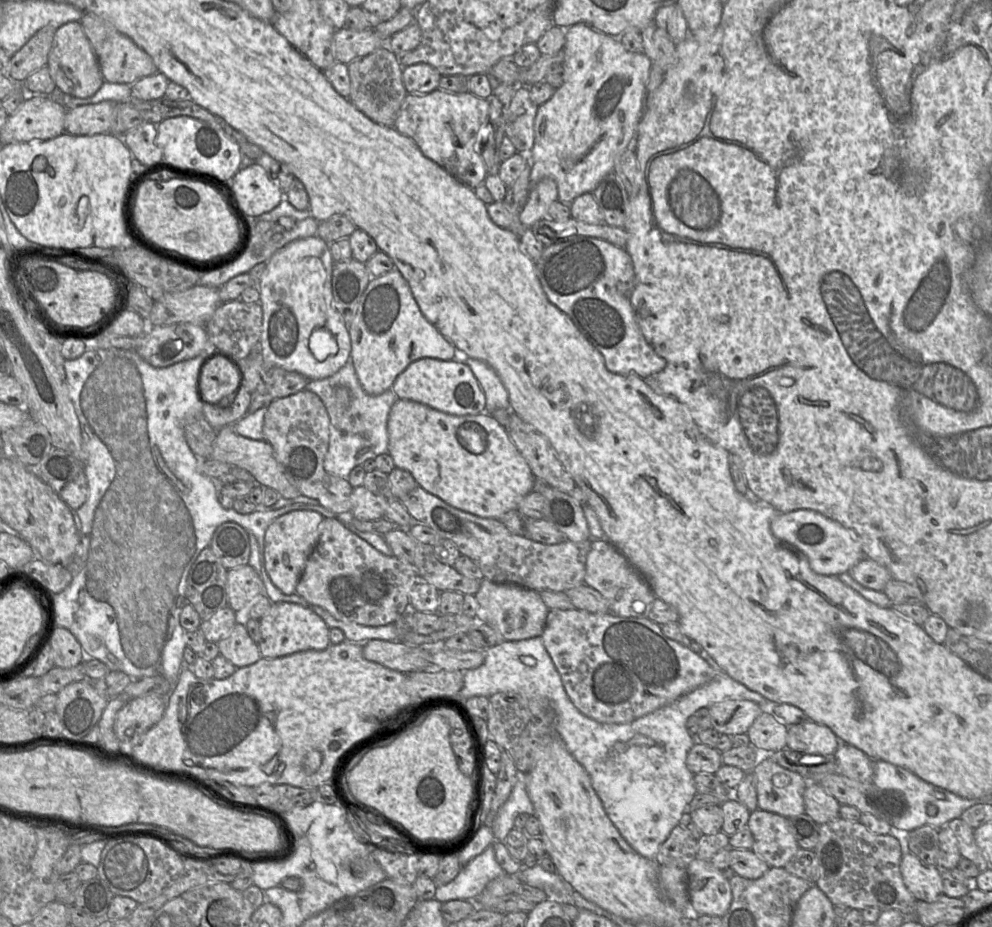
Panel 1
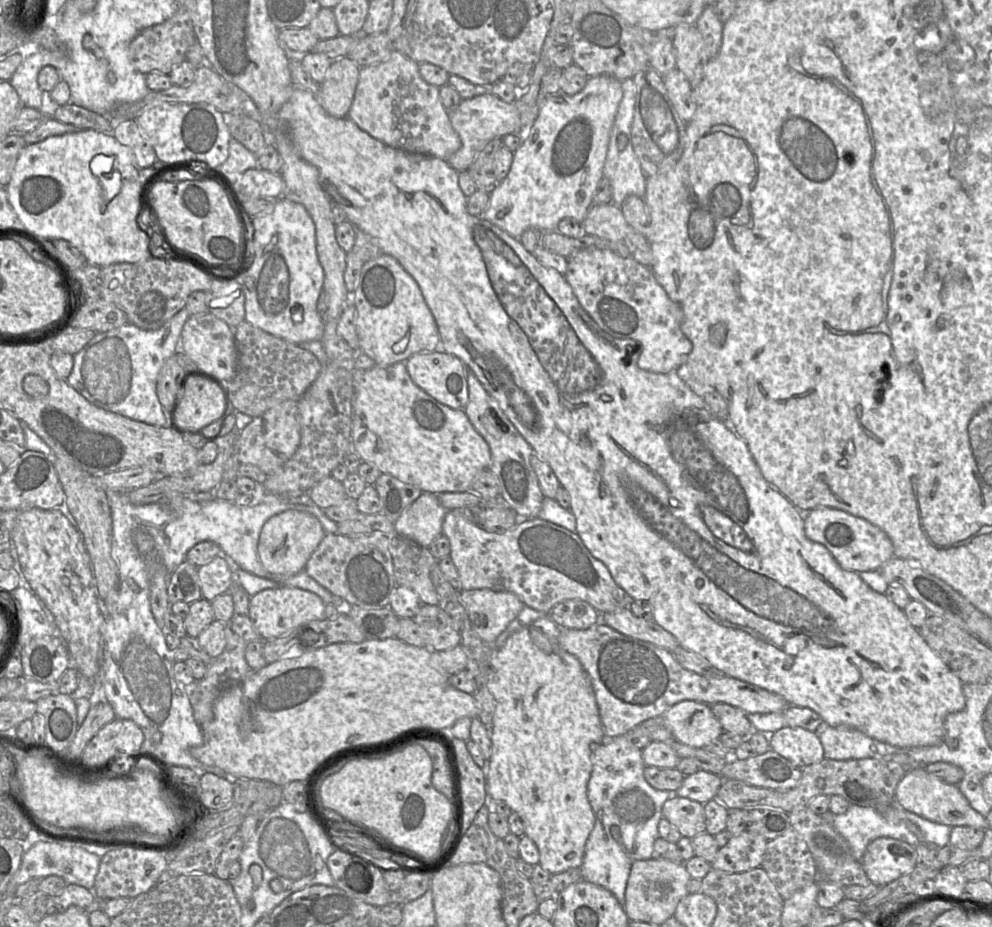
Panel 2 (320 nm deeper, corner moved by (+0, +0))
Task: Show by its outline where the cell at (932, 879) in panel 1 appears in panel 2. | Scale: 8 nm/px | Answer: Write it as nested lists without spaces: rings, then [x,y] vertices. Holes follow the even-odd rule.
[[[879,837],[869,843],[861,863],[870,882],[881,887],[914,870],[915,847],[894,838]]]

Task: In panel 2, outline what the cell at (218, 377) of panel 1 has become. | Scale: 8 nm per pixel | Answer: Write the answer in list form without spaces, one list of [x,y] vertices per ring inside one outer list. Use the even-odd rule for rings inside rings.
[[[191,377],[171,409],[171,425],[183,432],[199,432],[226,411],[222,390],[202,377]]]

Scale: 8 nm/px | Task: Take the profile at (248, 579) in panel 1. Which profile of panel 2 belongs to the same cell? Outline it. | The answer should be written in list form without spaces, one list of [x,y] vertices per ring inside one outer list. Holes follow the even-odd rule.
[[[224,556],[215,557],[207,565],[198,568],[203,599],[212,601],[217,596],[230,591],[235,576]]]

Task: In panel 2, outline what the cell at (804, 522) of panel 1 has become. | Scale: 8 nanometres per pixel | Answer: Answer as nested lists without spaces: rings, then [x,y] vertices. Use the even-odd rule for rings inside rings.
[[[817,507],[804,513],[804,530],[808,539],[824,545],[847,571],[879,570],[894,557],[893,543],[882,529],[840,509]]]

